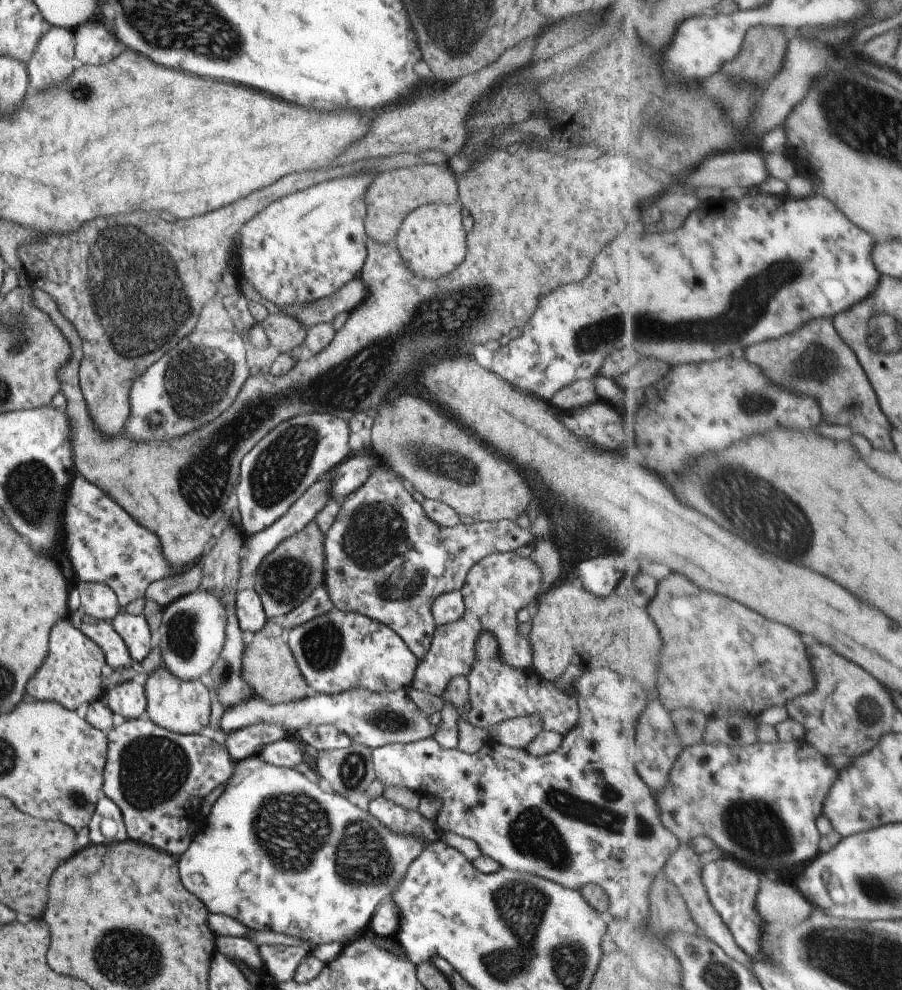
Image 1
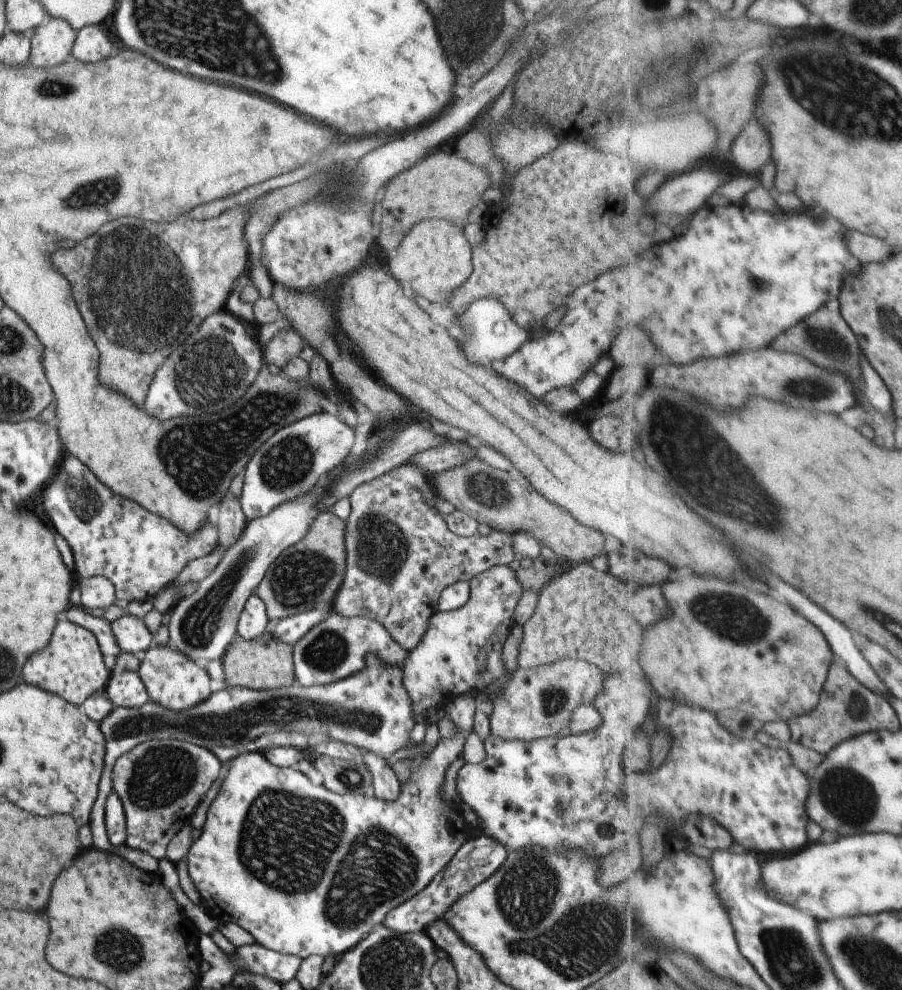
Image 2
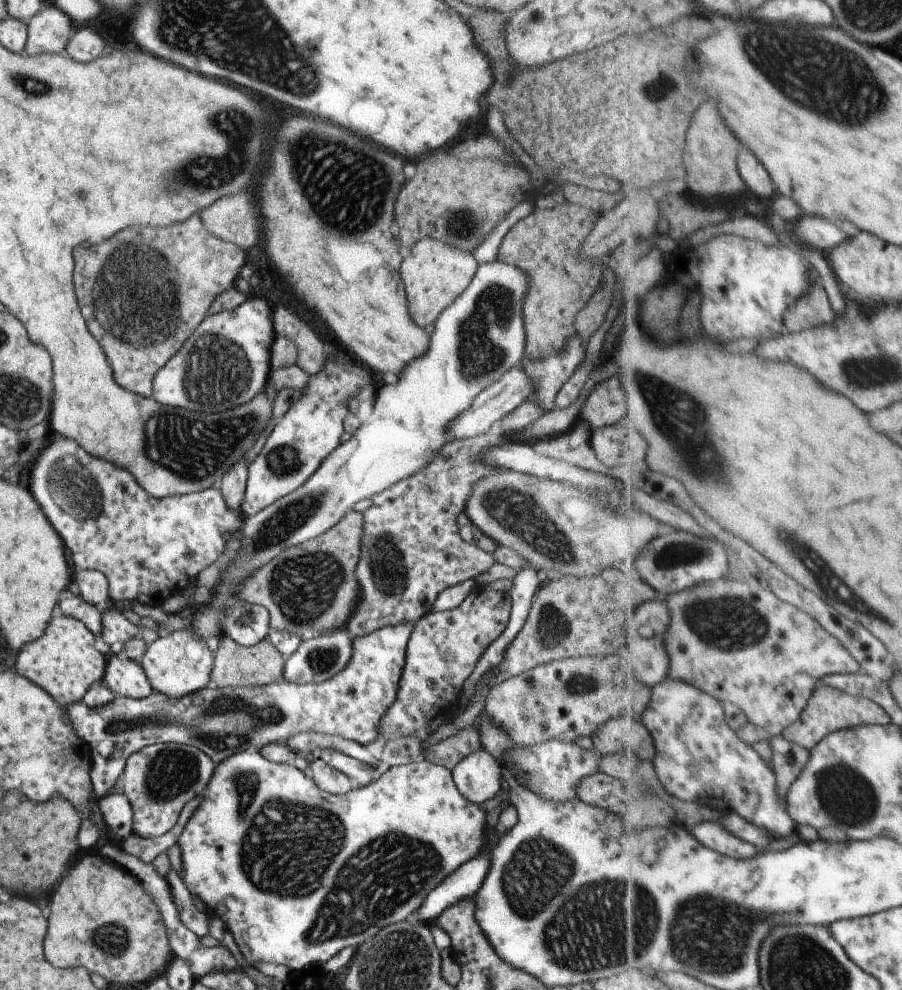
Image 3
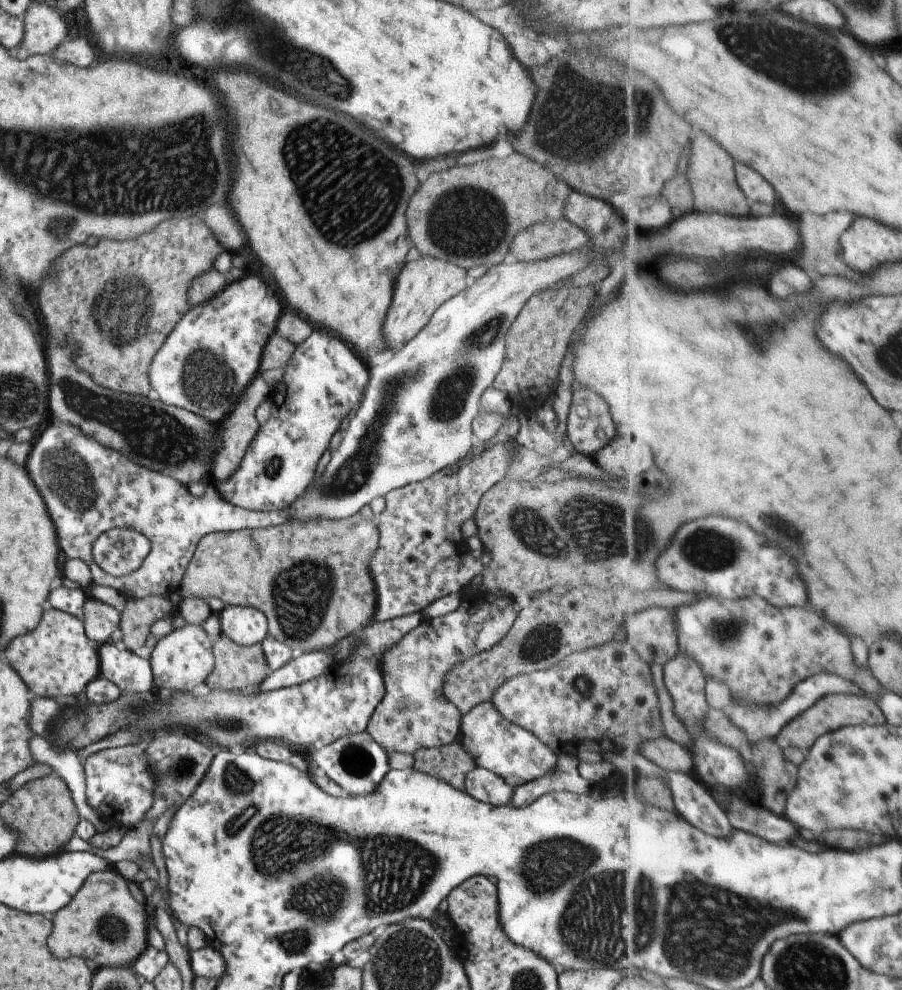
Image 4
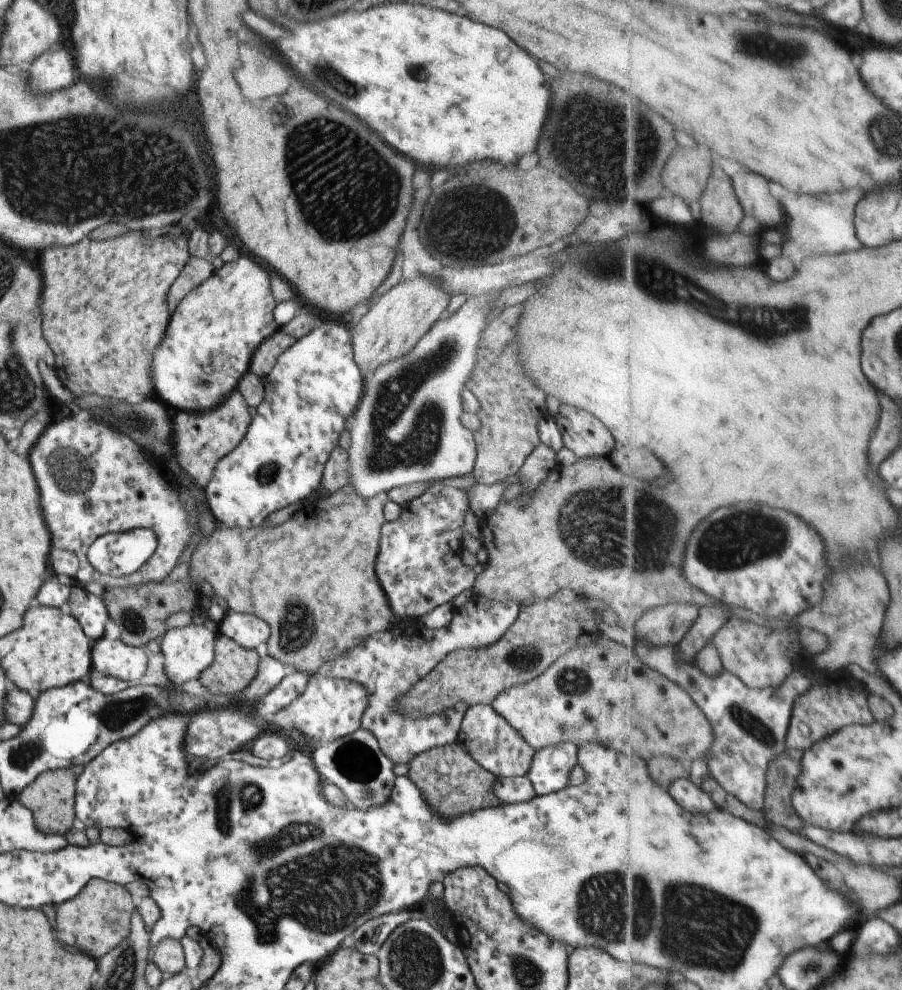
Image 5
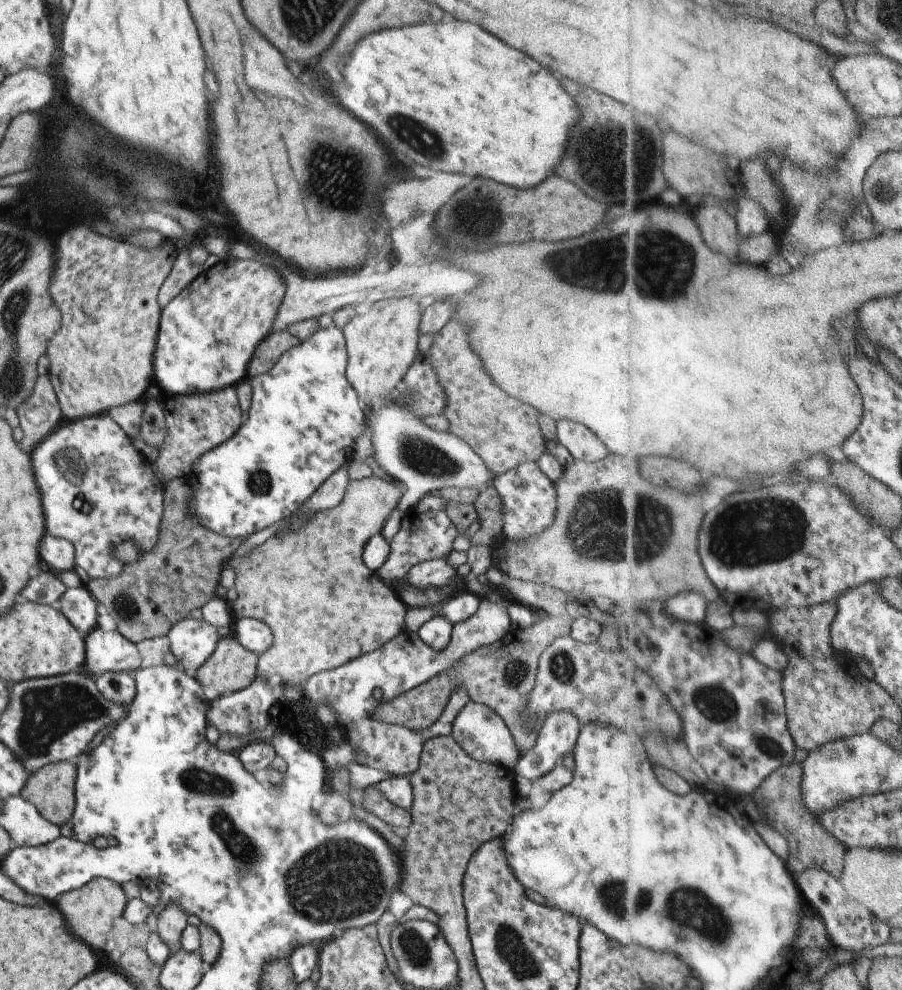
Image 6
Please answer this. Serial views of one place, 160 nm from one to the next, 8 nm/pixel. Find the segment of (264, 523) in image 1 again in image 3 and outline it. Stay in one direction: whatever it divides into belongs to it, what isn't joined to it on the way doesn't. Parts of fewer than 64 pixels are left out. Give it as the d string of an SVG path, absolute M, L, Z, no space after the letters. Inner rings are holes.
M325 346L327 350L319 372L308 376L306 385L301 389L303 393L276 422L259 454L248 465L240 508L246 517L254 516L296 490L315 473L321 462L340 444L343 420L349 412L347 402L359 388L375 385L378 380L365 366L359 363L355 366L355 362L342 350L337 350L337 354L333 346Z

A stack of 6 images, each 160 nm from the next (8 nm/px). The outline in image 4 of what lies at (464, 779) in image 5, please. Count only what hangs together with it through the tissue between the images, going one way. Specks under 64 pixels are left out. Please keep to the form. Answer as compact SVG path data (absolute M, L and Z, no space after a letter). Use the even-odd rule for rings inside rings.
M457 740L442 747L415 751L412 761L412 768L417 772L443 781L462 793L465 793L465 775L475 766Z

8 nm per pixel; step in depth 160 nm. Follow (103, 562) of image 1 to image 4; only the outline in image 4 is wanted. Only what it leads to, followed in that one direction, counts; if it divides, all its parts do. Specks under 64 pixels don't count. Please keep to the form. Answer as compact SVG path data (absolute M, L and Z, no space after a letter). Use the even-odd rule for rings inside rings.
M55 423L47 430L41 428L32 446L25 468L47 506L58 547L66 559L79 559L87 565L93 583L108 586L125 598L142 599L177 591L196 544L206 534L265 528L289 520L284 509L257 512L230 505L217 494L211 479L202 483L205 495L194 498L185 485L135 464L116 450L101 446L69 423L61 426ZM112 528L135 529L150 542L150 551L141 568L120 577L103 572L91 558L95 538Z

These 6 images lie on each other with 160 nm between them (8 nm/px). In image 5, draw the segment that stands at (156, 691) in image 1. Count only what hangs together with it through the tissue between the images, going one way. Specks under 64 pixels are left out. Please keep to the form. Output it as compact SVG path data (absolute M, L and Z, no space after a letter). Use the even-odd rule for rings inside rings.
M189 624L181 628L167 629L161 638L161 654L163 656L163 674L167 682L174 687L193 679L198 679L201 672L213 662L214 640L216 633L212 633L205 626Z

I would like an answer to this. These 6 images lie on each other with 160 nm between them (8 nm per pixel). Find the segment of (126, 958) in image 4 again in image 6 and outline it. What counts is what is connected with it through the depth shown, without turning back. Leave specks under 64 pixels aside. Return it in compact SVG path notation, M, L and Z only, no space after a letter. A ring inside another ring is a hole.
M105 877L89 879L79 888L64 892L55 900L55 907L64 918L64 924L77 939L87 943L92 949L103 950L105 936L111 928L113 918L122 914L127 899L118 882Z

